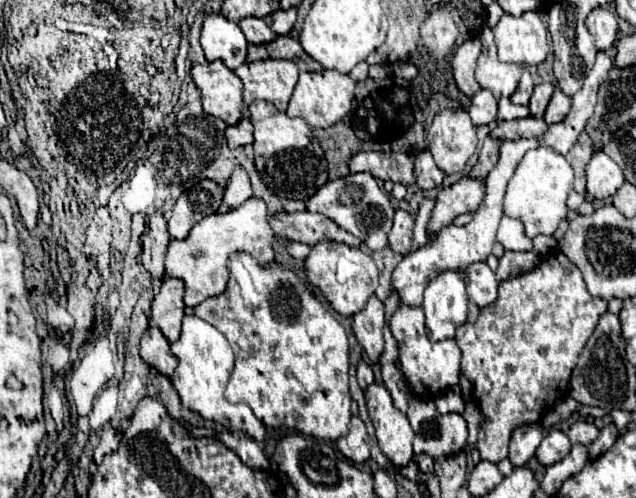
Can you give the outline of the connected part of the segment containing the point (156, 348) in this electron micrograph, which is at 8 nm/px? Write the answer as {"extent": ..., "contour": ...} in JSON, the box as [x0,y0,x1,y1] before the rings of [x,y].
{"extent":[140,326,178,376],"contour":[[[150,326],[146,330],[146,334],[142,338],[142,346],[140,346],[140,356],[146,364],[156,368],[164,376],[172,376],[172,372],[176,370],[176,364],[178,364],[176,356],[170,354],[170,342],[156,326]]]}

